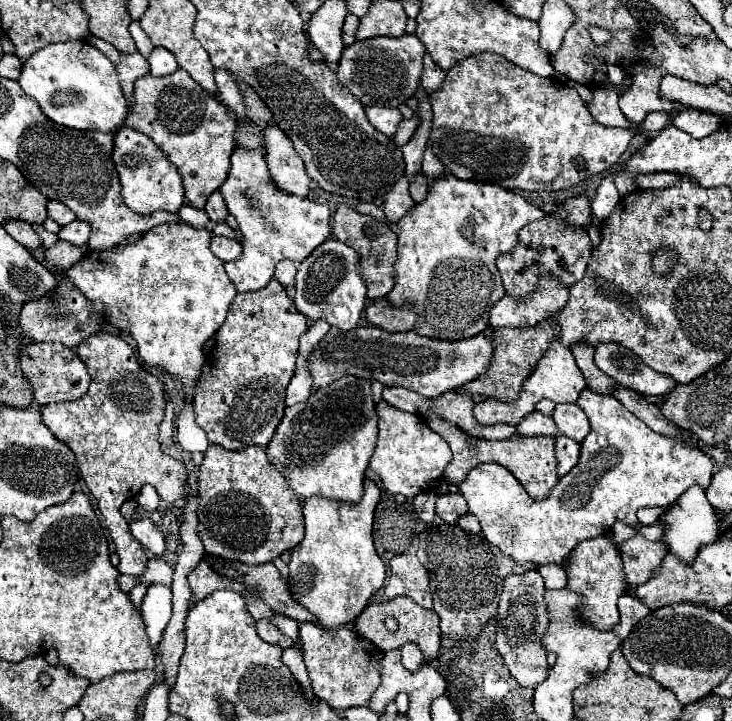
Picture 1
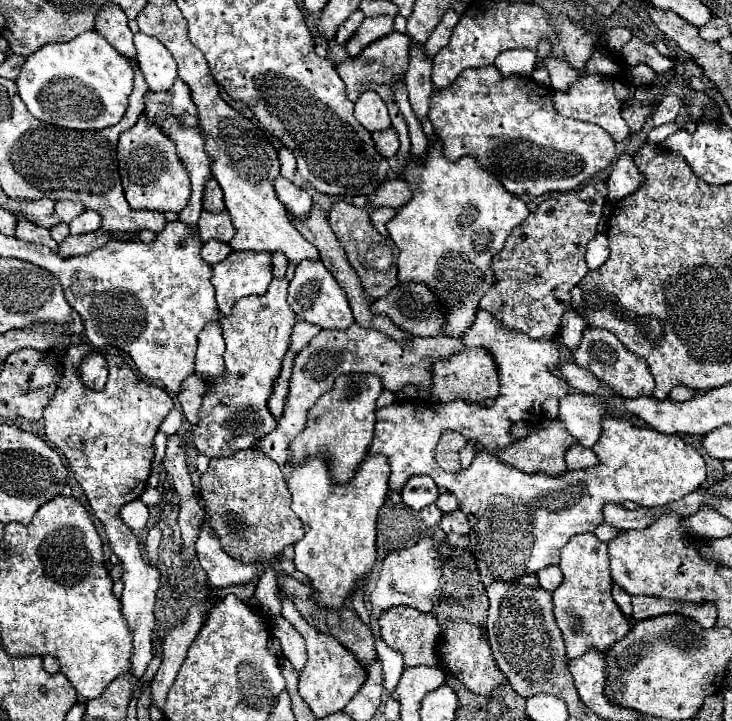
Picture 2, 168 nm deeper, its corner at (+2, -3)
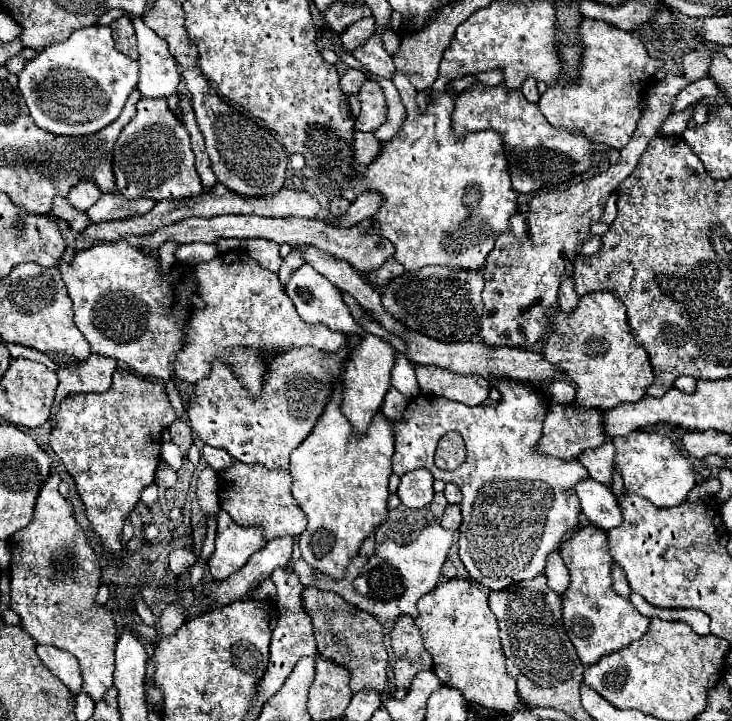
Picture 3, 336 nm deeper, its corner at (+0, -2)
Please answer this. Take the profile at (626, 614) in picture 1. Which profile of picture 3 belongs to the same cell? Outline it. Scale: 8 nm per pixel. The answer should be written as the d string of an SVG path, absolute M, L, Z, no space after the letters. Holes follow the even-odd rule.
M618 563L612 565L612 587L622 597L628 597L630 595L630 585L626 581L626 573L622 571L622 567Z

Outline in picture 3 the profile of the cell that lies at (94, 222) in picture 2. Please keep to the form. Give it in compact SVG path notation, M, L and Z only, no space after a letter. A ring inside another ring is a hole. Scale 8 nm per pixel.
M102 193L102 197L86 211L90 215L92 221L102 223L102 221L110 221L110 219L126 219L130 215L136 213L146 213L154 207L152 199L140 197L140 199L126 199L120 193Z

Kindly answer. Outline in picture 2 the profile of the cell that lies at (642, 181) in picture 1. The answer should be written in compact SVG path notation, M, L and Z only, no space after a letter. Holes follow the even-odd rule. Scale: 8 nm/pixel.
M622 154L616 160L616 166L610 174L610 178L606 180L608 186L608 200L612 204L616 204L616 200L622 200L624 196L632 194L634 190L638 190L638 186L644 182L644 176L640 174L640 170L636 168L634 160L630 154Z

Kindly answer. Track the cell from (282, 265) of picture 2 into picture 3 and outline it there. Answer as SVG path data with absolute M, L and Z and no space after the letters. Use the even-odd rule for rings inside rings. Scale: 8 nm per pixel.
M242 239L242 249L262 267L268 271L278 271L282 265L282 257L278 253L280 245L268 239Z

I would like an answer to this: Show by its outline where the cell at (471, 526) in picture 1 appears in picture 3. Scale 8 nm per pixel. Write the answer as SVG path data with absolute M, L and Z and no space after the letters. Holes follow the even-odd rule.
M448 505L444 515L442 515L442 519L440 519L442 527L452 529L452 531L456 531L460 527L460 521L462 521L462 515L460 515L460 507L458 505Z

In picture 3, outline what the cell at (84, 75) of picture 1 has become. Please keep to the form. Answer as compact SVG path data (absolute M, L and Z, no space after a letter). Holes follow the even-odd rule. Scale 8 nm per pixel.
M104 25L78 29L66 41L52 43L18 75L18 87L34 123L64 137L92 135L116 121L136 83L138 63L116 51L112 31Z

